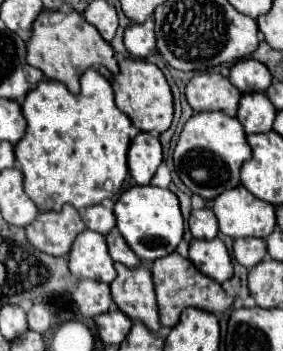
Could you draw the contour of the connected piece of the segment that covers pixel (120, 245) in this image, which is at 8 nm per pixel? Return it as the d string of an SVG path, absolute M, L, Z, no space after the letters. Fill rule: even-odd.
M116 230L108 232L106 234L106 244L108 244L108 252L110 252L110 256L112 256L114 262L120 262L120 264L124 264L128 268L134 268L140 262L138 256L128 248L128 244L120 236L120 232L116 232Z

